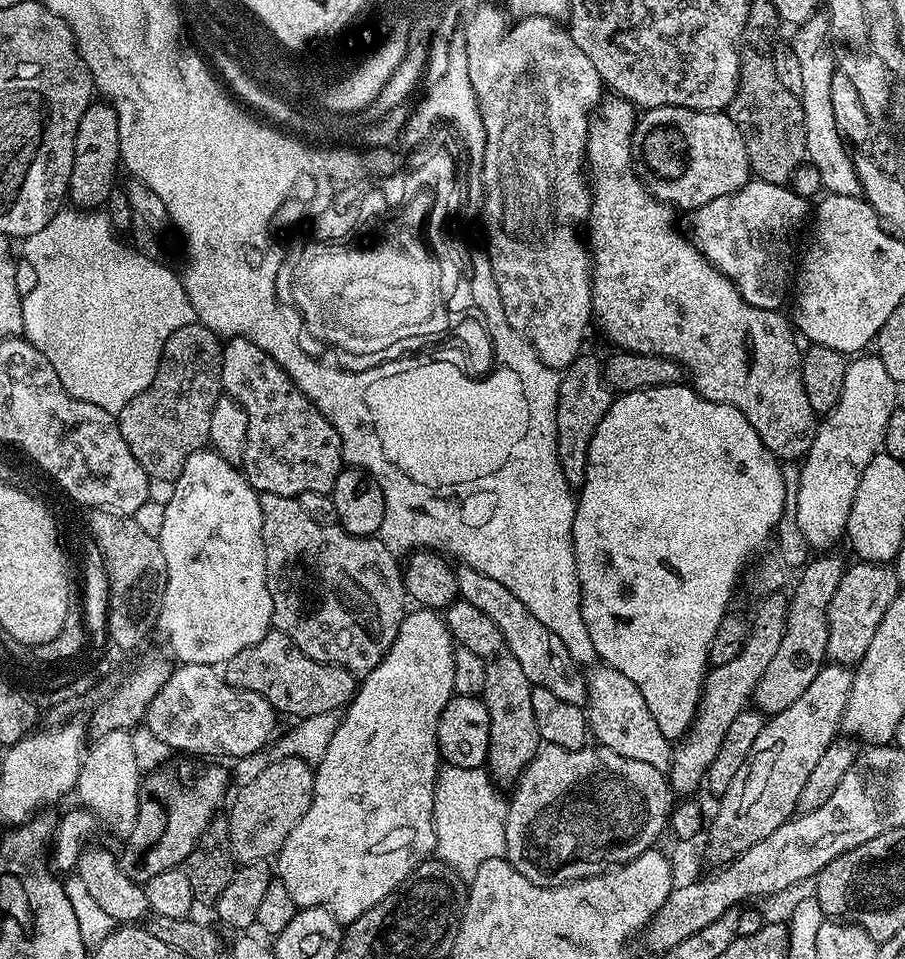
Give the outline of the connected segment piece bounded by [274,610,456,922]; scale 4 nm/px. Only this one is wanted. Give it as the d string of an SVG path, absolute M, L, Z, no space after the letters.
M414 610L405 615L400 623L400 632L394 638L386 658L374 670L370 670L367 676L359 681L356 695L353 696L348 707L343 709L340 717L340 725L330 738L330 744L326 747L325 756L315 765L313 778L313 798L309 809L306 810L301 820L290 831L285 844L281 846L274 860L275 875L284 883L286 890L290 890L290 898L294 898L297 909L301 908L325 908L334 914L341 922L357 920L366 910L370 910L382 898L395 892L403 884L404 879L424 860L429 859L435 853L435 824L432 821L434 810L434 794L436 777L439 775L442 761L440 747L436 741L438 734L438 722L446 702L450 702L456 691L454 686L454 654L456 648L452 635L448 633L448 625L439 611Z

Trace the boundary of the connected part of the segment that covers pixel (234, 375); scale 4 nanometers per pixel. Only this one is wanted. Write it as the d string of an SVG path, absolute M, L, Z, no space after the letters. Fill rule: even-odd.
M233 336L224 344L221 389L246 410L246 450L242 461L244 477L257 493L297 498L304 491L331 493L340 469L345 467L338 430L294 386L292 379L254 342Z

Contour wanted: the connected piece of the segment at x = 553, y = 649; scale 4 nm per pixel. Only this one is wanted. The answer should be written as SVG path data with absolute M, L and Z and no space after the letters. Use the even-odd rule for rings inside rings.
M467 566L457 567L455 571L459 599L482 610L482 614L486 614L486 618L492 619L494 626L502 630L502 638L506 638L510 654L518 658L518 666L522 666L532 685L550 690L566 702L583 705L588 699L588 686L583 675L576 676L578 665L570 658L566 646L562 646L562 638L546 630L546 626L542 626L542 622L538 622L538 618L534 618L534 614L530 614L530 610L526 610L526 606L522 606L522 602L518 602L506 586L502 586L502 582L494 582L494 578L486 578L486 574Z

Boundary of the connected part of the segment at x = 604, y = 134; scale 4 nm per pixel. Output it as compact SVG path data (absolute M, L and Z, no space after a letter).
M608 94L603 97L598 108L598 115L588 126L588 151L586 153L586 164L590 169L590 187L592 190L592 205L588 211L586 229L586 243L592 257L592 315L594 324L604 331L604 336L610 343L616 344L617 349L625 352L637 352L638 354L654 354L665 356L674 363L679 364L681 369L686 370L687 379L696 393L710 402L718 402L726 406L734 406L734 410L742 410L742 414L754 426L754 430L762 438L762 442L772 451L772 455L781 461L799 461L810 450L812 439L816 433L818 414L810 406L810 398L806 398L806 390L802 386L802 370L800 369L800 357L802 353L795 345L796 332L793 325L779 311L771 312L750 306L740 296L740 291L727 280L719 270L707 260L696 248L687 235L684 236L672 225L673 209L669 205L660 203L659 200L648 193L645 181L637 176L634 167L632 154L632 131L636 129L638 119L637 109L628 100L622 99L615 94Z

